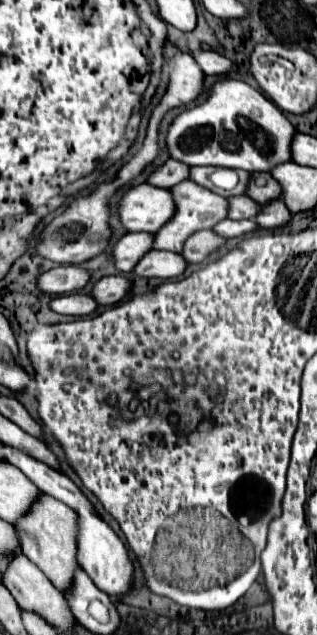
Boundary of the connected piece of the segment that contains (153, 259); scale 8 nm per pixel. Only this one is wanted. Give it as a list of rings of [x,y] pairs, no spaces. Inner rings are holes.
[[[149,250],[133,268],[135,276],[143,278],[177,278],[183,274],[187,262],[179,258],[177,252],[161,252],[161,250]]]

